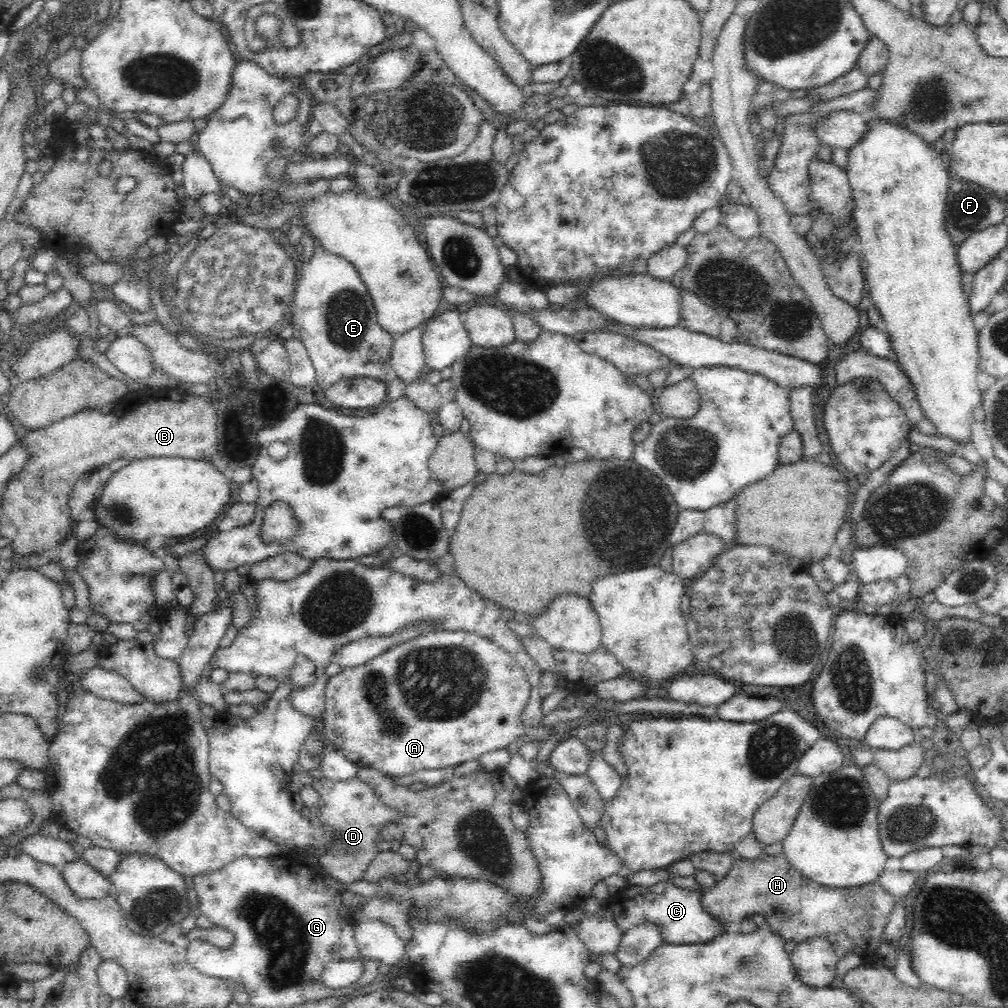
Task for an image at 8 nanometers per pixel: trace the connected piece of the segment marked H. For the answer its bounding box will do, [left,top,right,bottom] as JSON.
[700,853,895,965]

